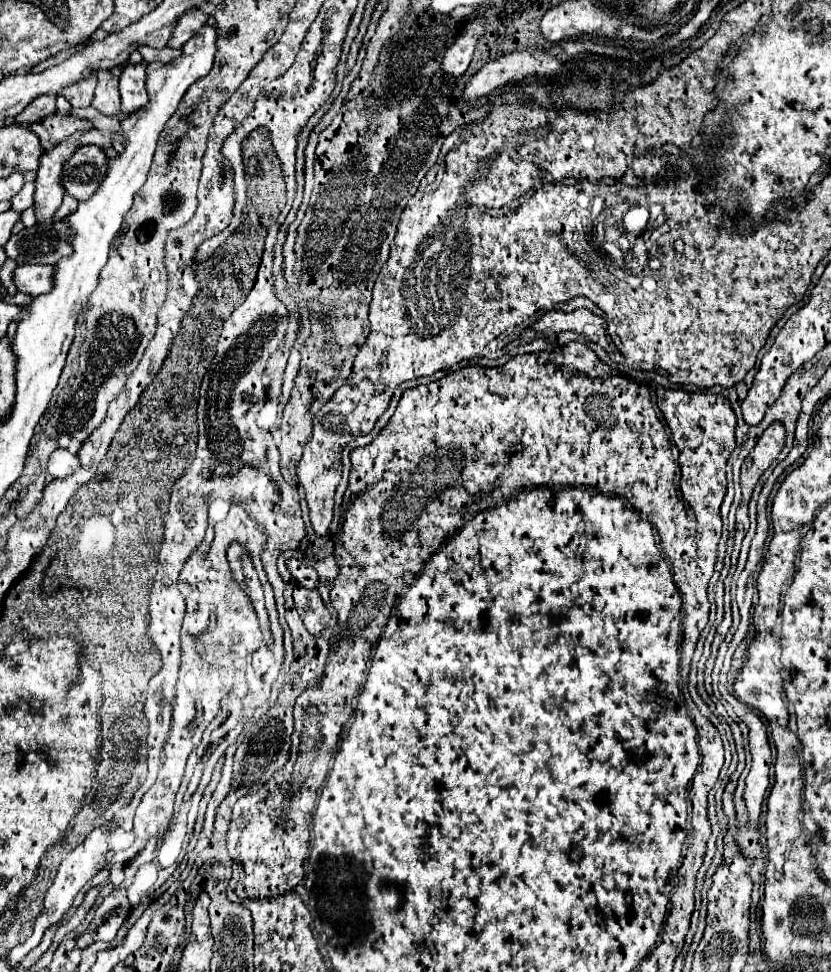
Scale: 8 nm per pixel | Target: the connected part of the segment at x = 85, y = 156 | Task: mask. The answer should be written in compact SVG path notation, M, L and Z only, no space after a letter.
M95 145L79 147L69 161L65 161L65 169L61 173L61 185L67 195L83 201L91 197L99 183L103 181L107 171L107 155L103 149Z

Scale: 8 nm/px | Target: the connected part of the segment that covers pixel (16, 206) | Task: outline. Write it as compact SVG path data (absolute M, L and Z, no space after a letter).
M29 181L23 185L21 193L17 193L13 199L11 199L11 209L13 211L25 211L33 205L33 193L35 193L35 183Z

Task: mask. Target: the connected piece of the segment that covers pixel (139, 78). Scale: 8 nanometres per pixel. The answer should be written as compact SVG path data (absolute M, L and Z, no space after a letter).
M141 61L137 65L127 63L123 67L123 73L119 77L123 113L133 113L149 101L147 89L145 89L145 67L147 67L145 61Z

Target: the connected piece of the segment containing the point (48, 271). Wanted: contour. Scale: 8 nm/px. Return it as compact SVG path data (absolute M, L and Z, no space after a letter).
M19 265L13 273L17 291L37 297L53 287L53 265Z

